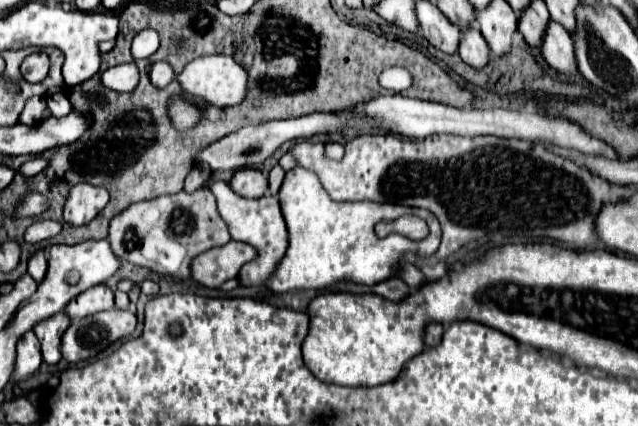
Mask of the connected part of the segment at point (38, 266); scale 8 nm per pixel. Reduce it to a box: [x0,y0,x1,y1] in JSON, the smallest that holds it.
[27,251,47,283]

